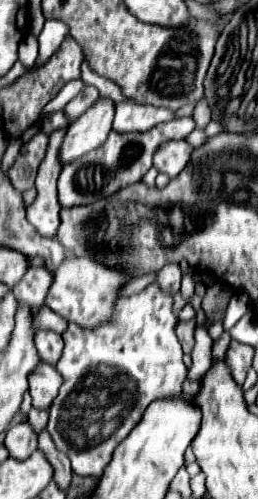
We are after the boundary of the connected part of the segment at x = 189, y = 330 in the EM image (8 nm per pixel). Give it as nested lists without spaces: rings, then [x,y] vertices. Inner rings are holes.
[[[178,321],[176,325],[176,335],[178,335],[178,341],[184,349],[184,353],[188,355],[194,347],[194,329],[196,329],[196,321]]]

